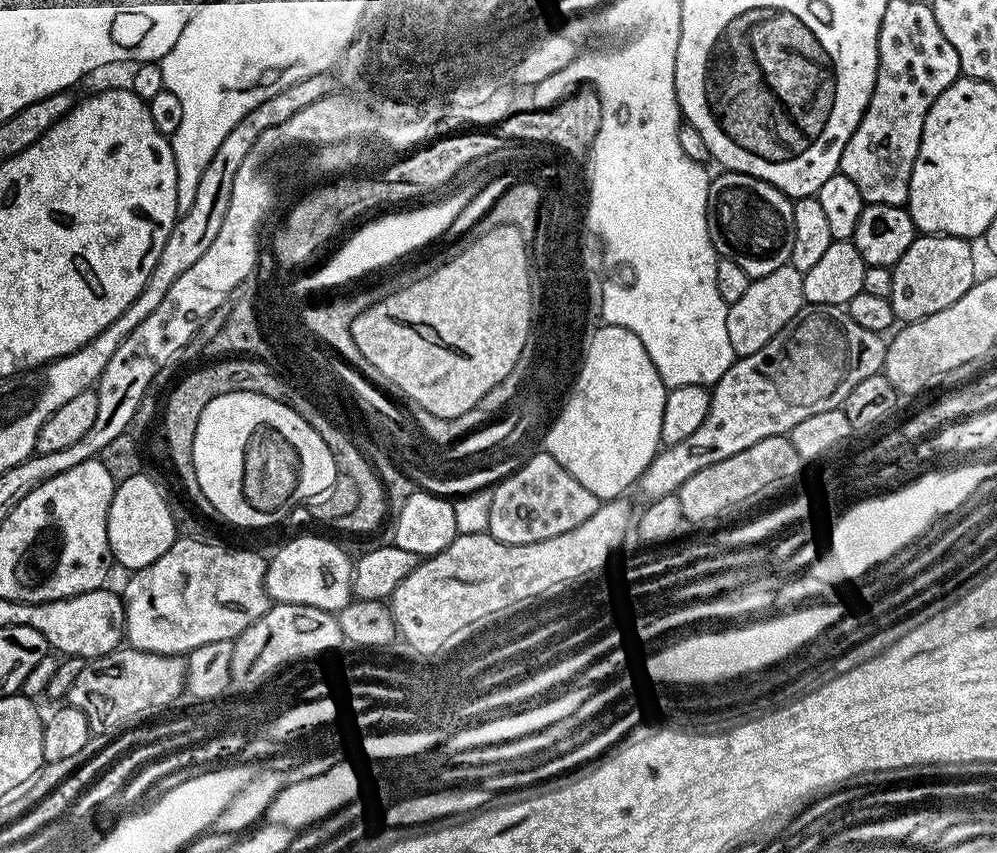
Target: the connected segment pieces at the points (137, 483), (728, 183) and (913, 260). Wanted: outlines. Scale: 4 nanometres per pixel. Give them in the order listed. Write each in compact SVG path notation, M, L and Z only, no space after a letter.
M141 474L126 478L116 485L108 511L108 551L127 570L150 566L178 539L176 520L172 517L172 504L164 492L148 477Z
M727 170L713 175L708 186L708 233L717 257L735 262L750 277L765 276L789 263L794 250L794 200L770 182Z
M927 234L917 235L914 242L910 242L910 250L898 258L898 262L893 264L892 281L890 282L890 294L888 301L892 304L892 309L897 321L911 322L921 320L930 314L938 314L938 310L946 310L946 306L954 306L966 290L970 290L978 279L976 273L976 256L972 253L972 248L967 239L963 236L929 236Z

